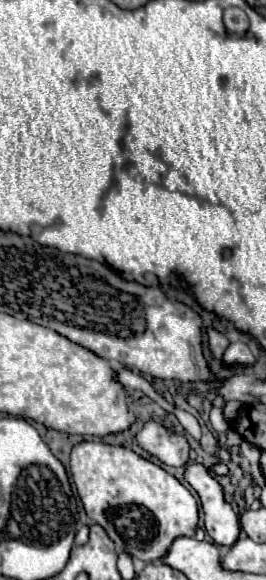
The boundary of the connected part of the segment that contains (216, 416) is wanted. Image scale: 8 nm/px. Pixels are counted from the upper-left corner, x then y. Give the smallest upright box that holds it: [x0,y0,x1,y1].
[209,407,230,435]

